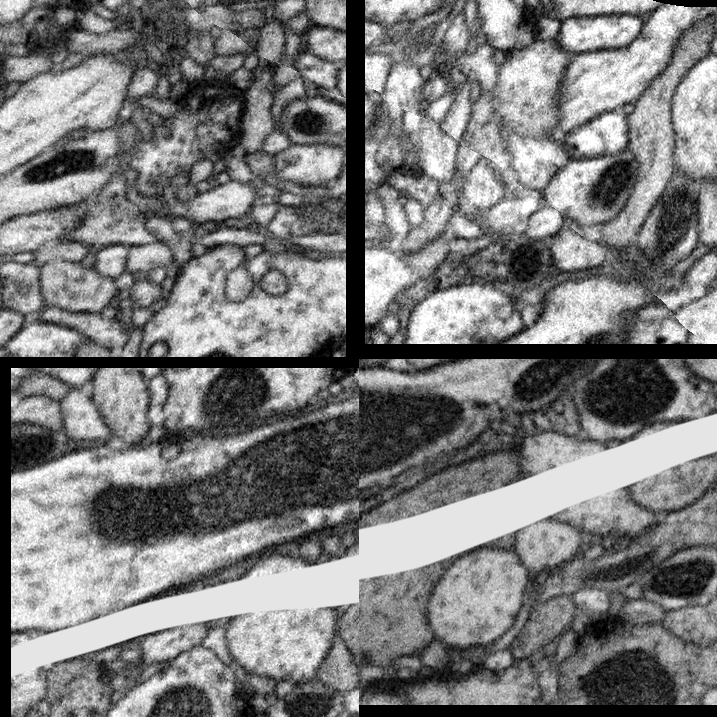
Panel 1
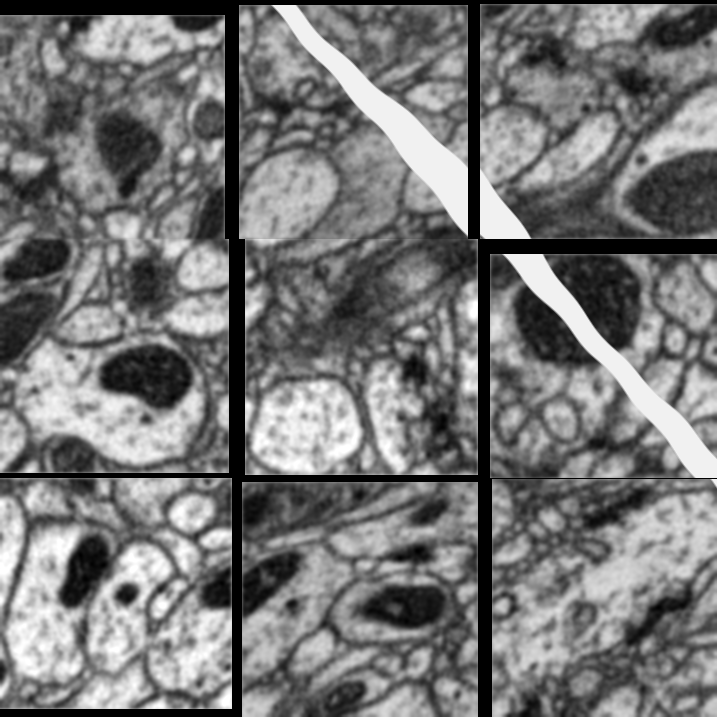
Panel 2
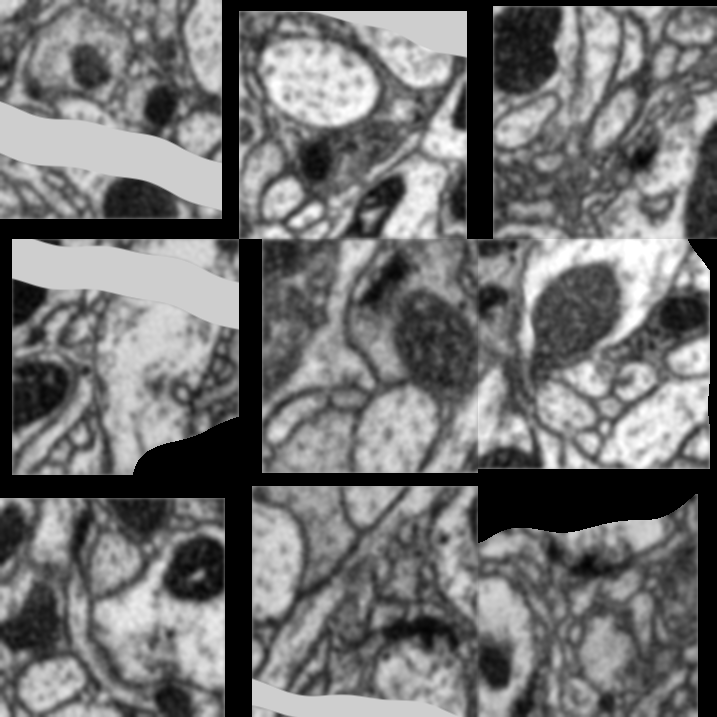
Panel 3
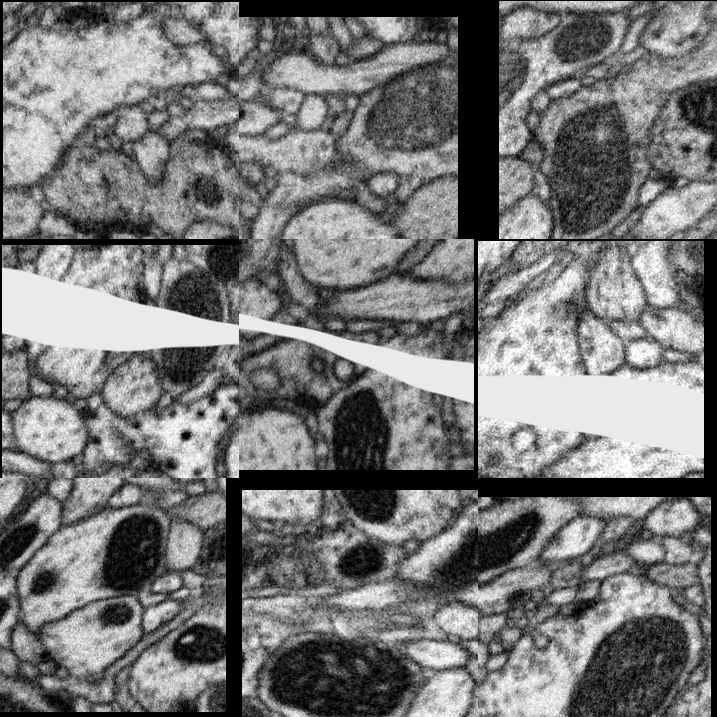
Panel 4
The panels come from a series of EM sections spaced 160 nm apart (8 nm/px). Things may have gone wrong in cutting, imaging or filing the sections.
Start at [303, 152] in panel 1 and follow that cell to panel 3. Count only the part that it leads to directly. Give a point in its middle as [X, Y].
[53, 329]

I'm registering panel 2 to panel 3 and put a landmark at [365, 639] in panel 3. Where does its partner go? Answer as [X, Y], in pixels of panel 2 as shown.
[351, 315]

